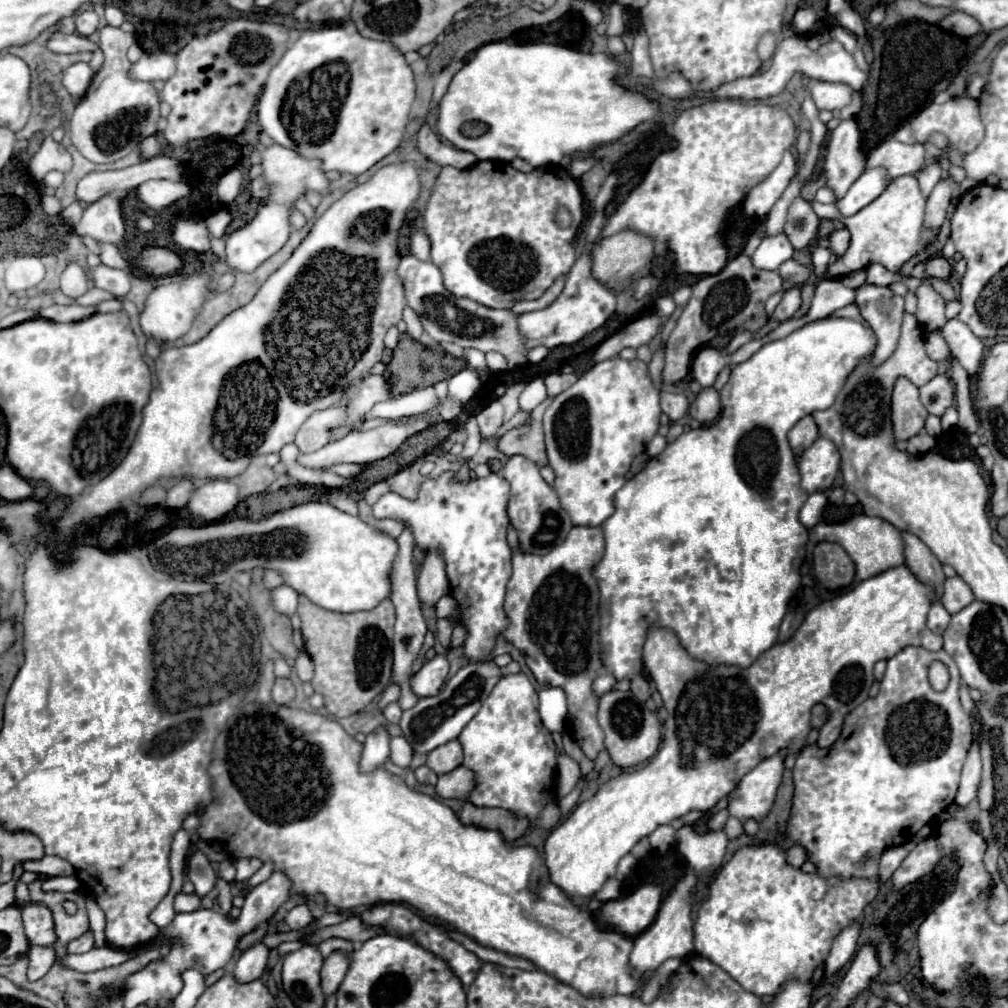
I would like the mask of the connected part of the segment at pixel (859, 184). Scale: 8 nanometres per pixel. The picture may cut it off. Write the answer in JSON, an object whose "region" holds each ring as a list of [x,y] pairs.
{"region":[[[882,168],[866,170],[866,172],[850,186],[850,190],[846,192],[846,196],[836,202],[836,208],[838,208],[840,216],[844,216],[844,218],[854,216],[854,214],[860,212],[864,206],[868,206],[874,198],[878,198],[878,196],[884,192],[884,188],[886,188],[884,176],[886,176],[886,172],[884,172]]]}

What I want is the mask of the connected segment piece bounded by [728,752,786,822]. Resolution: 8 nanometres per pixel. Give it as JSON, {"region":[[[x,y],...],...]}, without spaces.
{"region":[[[786,752],[766,758],[740,778],[736,788],[730,792],[728,802],[730,816],[738,818],[740,822],[746,822],[750,818],[760,822],[762,818],[768,816],[782,780],[784,758]]]}

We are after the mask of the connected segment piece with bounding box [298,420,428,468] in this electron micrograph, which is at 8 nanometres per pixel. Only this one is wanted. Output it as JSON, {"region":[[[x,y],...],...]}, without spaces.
{"region":[[[418,420],[414,426],[398,426],[398,424],[384,424],[384,426],[378,426],[378,428],[372,428],[368,432],[350,432],[346,438],[342,440],[336,440],[332,444],[326,444],[324,448],[312,452],[312,454],[302,454],[298,458],[298,464],[306,466],[306,468],[330,468],[334,464],[342,464],[342,462],[358,462],[358,464],[366,464],[366,462],[376,462],[376,460],[382,460],[390,454],[394,454],[402,442],[424,430],[428,424],[424,420]]]}

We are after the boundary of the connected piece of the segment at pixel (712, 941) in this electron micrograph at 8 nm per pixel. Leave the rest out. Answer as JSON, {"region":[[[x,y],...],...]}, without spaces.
{"region":[[[780,842],[740,848],[734,858],[718,870],[716,878],[710,884],[708,900],[704,900],[702,908],[698,910],[694,924],[694,948],[698,950],[698,954],[718,964],[742,988],[758,996],[774,996],[790,980],[808,982],[814,970],[826,962],[834,938],[862,916],[864,906],[872,902],[878,892],[878,882],[870,880],[826,880],[818,874],[804,874],[800,868],[786,864],[782,850],[784,848],[780,846]]]}

